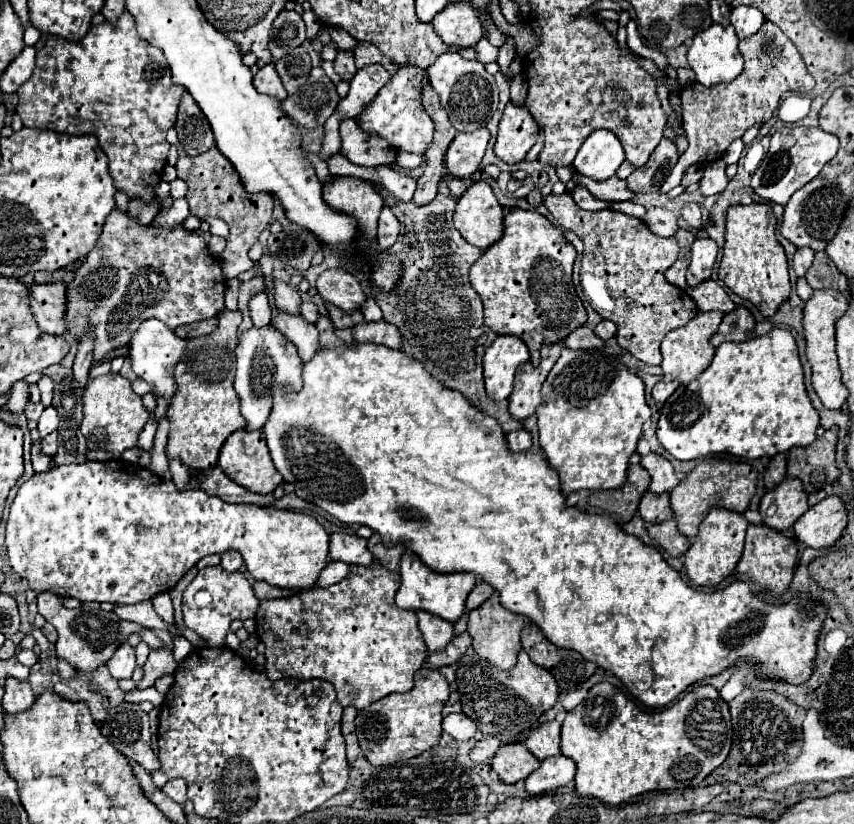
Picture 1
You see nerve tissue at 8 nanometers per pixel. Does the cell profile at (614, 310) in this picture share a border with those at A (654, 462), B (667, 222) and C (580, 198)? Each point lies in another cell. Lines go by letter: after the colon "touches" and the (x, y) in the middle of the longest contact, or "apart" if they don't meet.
A: apart
B: touches (655, 232)
C: touches (585, 208)

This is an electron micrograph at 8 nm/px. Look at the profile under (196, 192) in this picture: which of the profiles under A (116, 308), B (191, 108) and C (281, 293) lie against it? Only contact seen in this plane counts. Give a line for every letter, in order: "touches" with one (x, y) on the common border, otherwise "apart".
A: touches (222, 269)
B: touches (197, 154)
C: apart

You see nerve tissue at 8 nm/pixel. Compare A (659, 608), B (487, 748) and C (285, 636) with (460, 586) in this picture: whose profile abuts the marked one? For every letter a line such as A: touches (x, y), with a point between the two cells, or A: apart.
A: touches (440, 571)
B: apart
C: touches (396, 593)

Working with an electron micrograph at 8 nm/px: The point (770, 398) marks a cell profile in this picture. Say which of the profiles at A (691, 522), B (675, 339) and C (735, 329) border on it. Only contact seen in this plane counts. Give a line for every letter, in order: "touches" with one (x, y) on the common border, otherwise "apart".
A: touches (710, 455)
B: touches (702, 371)
C: touches (735, 341)

